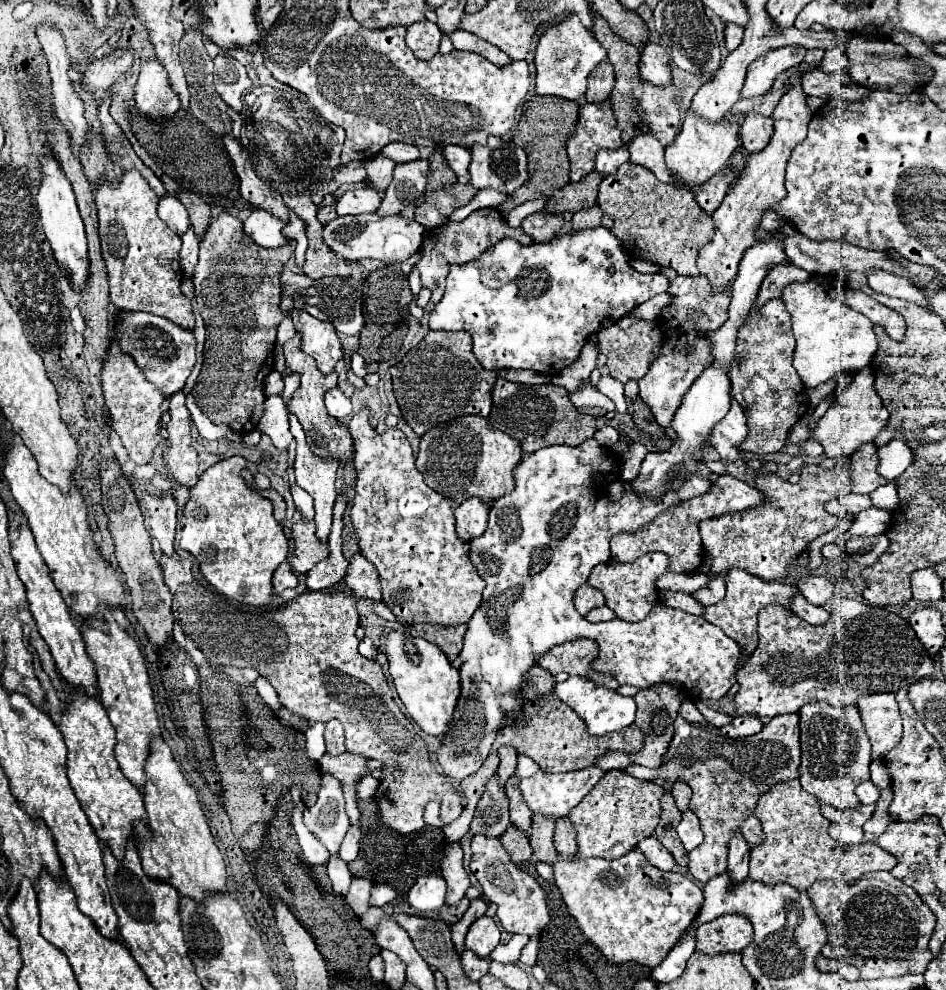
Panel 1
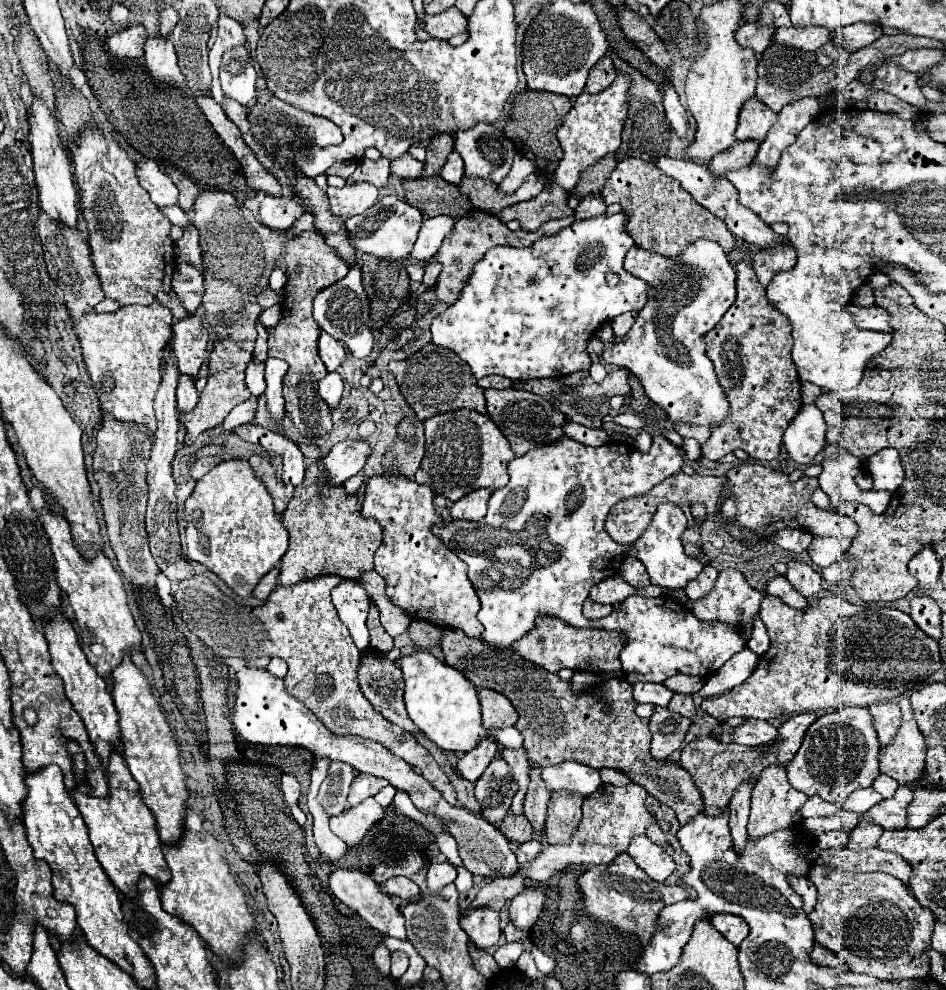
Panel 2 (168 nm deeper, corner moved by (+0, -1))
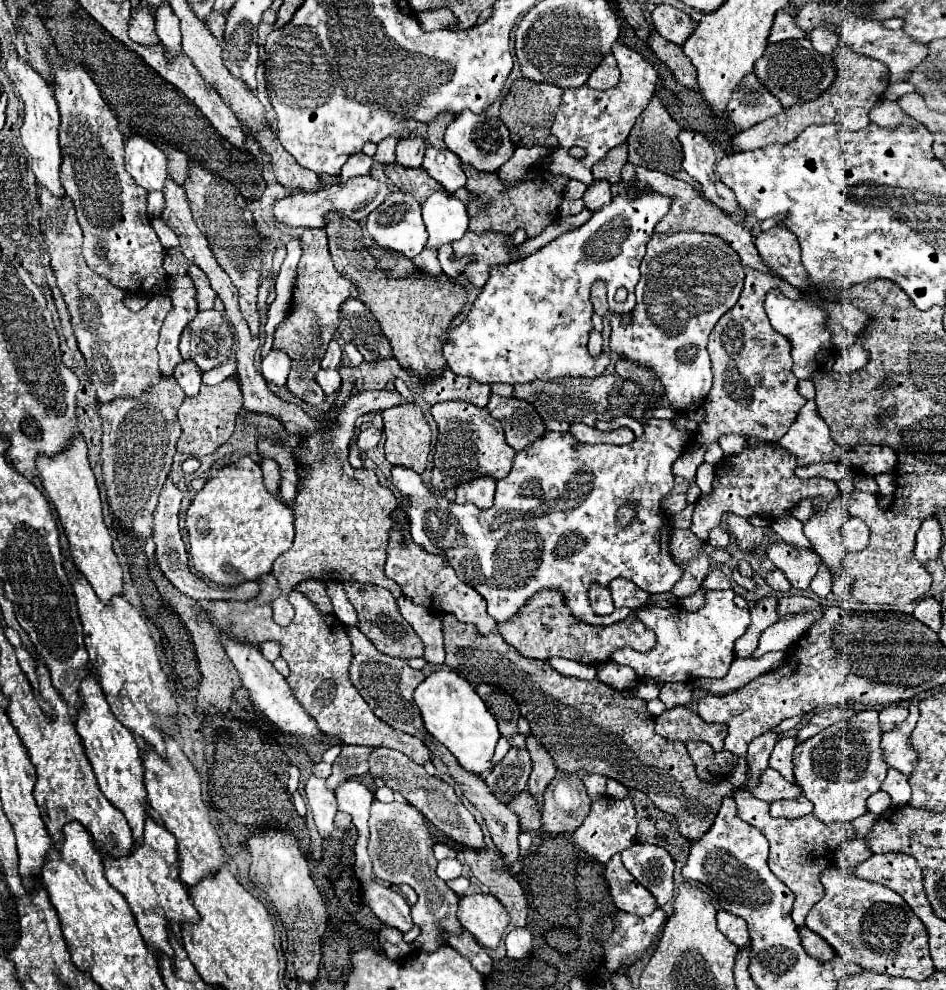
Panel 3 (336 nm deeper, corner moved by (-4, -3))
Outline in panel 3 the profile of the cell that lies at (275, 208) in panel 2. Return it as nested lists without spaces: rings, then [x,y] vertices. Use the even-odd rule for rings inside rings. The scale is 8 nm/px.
[[[371,175],[365,177],[353,177],[347,183],[333,183],[327,185],[323,189],[319,189],[317,193],[293,193],[285,199],[279,199],[273,205],[273,215],[279,223],[283,223],[285,227],[323,227],[323,215],[327,211],[339,211],[341,215],[353,219],[353,221],[363,221],[373,209],[377,209],[377,205],[381,201],[385,201],[385,197],[389,195],[389,189],[385,183],[373,179]]]

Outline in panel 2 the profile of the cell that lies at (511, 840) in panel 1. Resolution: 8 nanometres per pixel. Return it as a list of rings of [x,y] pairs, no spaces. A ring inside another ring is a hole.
[[[513,811],[505,815],[499,829],[507,839],[517,841],[517,843],[525,843],[533,839],[533,827],[529,825],[529,821],[525,821],[525,815],[515,815]]]

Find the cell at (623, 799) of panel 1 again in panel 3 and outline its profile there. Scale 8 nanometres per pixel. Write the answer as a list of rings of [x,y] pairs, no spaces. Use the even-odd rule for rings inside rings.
[[[607,795],[599,797],[591,803],[591,811],[583,825],[573,833],[573,843],[593,857],[599,863],[609,863],[615,853],[621,853],[625,847],[631,847],[637,837],[637,819],[635,819],[635,805],[631,797],[625,799],[611,799]]]

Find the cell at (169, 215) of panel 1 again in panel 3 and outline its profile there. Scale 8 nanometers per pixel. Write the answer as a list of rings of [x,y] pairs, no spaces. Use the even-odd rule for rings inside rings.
[[[135,135],[125,143],[125,167],[135,183],[147,191],[165,191],[167,157],[145,137]]]

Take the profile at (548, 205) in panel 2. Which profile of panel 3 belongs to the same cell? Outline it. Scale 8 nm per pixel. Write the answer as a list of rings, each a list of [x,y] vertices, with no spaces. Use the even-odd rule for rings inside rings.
[[[463,165],[463,171],[467,175],[465,187],[477,195],[471,203],[467,203],[469,213],[469,229],[471,231],[501,231],[501,233],[515,233],[515,229],[523,227],[527,231],[527,237],[539,235],[549,223],[555,221],[559,215],[559,205],[563,201],[565,185],[569,179],[555,177],[549,173],[545,165],[535,165],[533,171],[537,173],[535,181],[517,185],[517,187],[503,187],[497,179],[497,173],[485,173],[477,171],[469,165]]]

